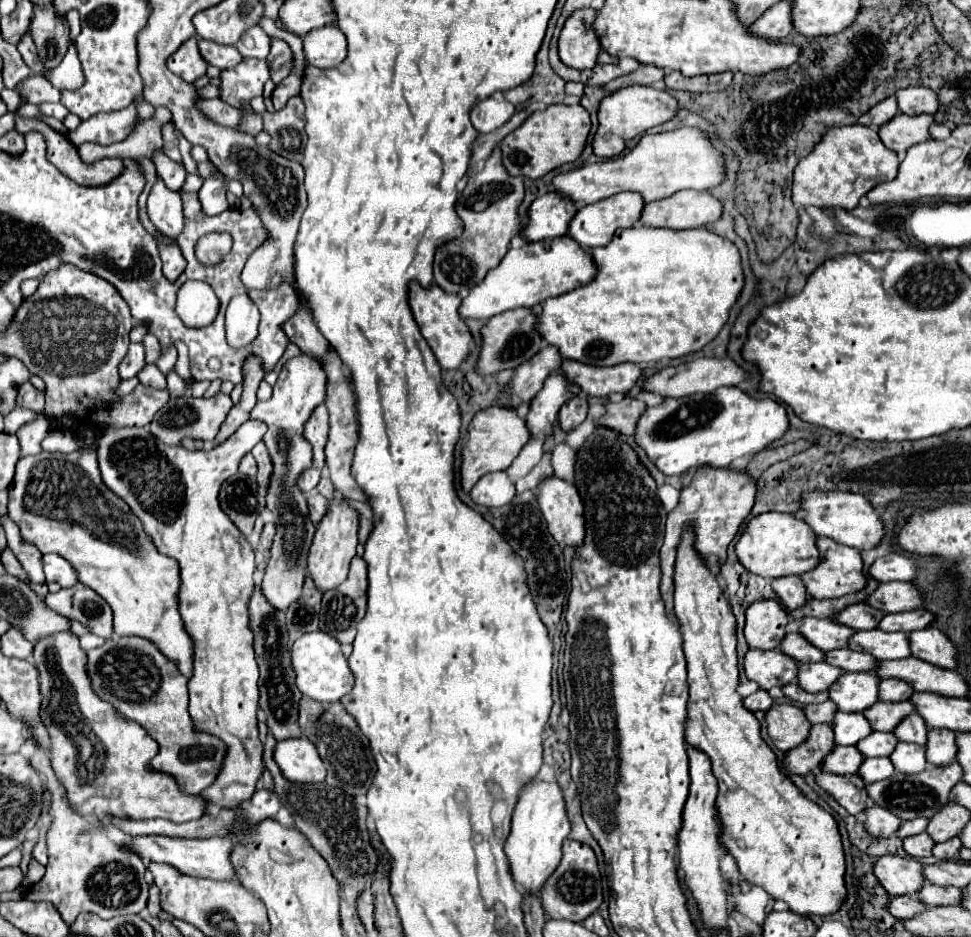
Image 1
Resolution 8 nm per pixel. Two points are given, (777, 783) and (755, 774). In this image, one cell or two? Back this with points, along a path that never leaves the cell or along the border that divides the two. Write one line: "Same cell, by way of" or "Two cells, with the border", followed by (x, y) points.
Same cell, by way of (769, 771)

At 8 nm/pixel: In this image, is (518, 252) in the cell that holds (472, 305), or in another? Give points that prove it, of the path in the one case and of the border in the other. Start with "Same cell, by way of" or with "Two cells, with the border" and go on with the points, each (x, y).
Same cell, by way of (500, 280)

